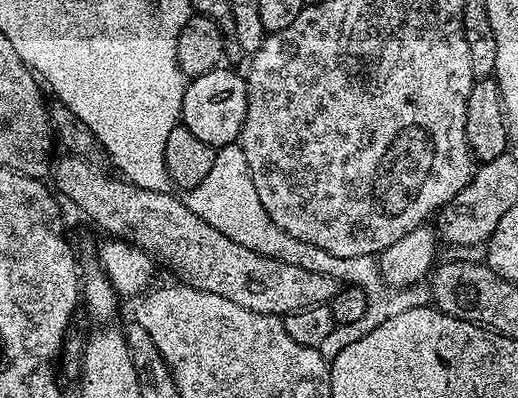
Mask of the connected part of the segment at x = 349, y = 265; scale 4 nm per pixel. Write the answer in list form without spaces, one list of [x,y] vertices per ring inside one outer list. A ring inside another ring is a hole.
[[[228,149],[217,154],[214,169],[210,169],[210,177],[206,177],[202,185],[187,192],[186,202],[191,211],[206,221],[206,225],[214,225],[218,233],[226,233],[230,241],[238,241],[238,245],[246,245],[246,249],[268,255],[272,259],[281,259],[283,263],[298,265],[302,269],[310,269],[310,273],[330,273],[330,277],[342,285],[361,287],[374,304],[377,320],[398,317],[398,313],[406,313],[406,309],[429,306],[430,291],[427,286],[391,286],[380,272],[377,256],[334,257],[334,253],[326,253],[326,249],[318,249],[318,245],[291,239],[281,227],[274,225],[270,213],[262,209],[262,201],[258,201],[258,189],[254,189],[254,181],[246,165],[246,153],[239,150]]]

